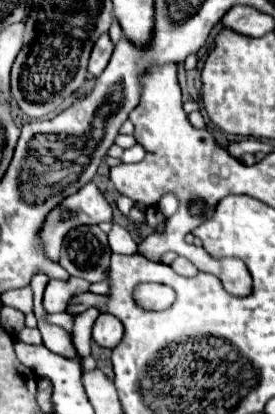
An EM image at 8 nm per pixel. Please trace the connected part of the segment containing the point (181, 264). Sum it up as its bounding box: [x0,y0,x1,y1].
[171,257,199,277]

